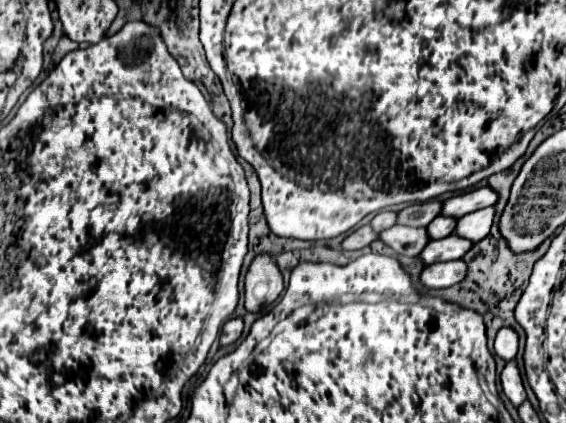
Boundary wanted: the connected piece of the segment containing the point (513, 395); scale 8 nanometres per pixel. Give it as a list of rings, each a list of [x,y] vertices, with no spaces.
[[[508,362],[500,374],[500,382],[502,382],[502,390],[506,394],[506,398],[510,400],[512,406],[520,406],[526,400],[526,392],[522,386],[522,378],[518,374],[518,368],[514,362]]]

